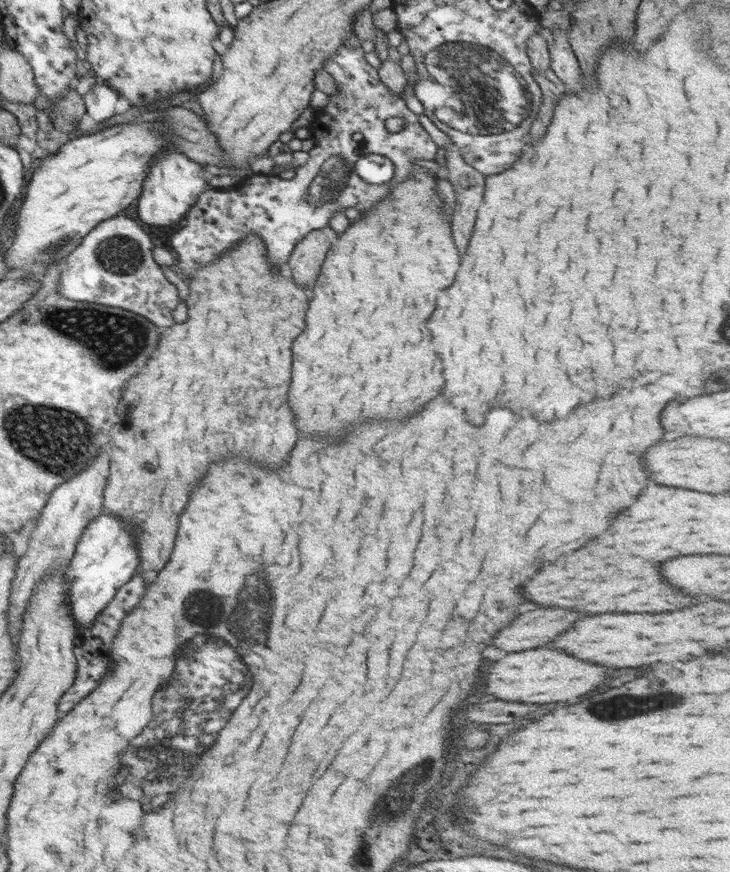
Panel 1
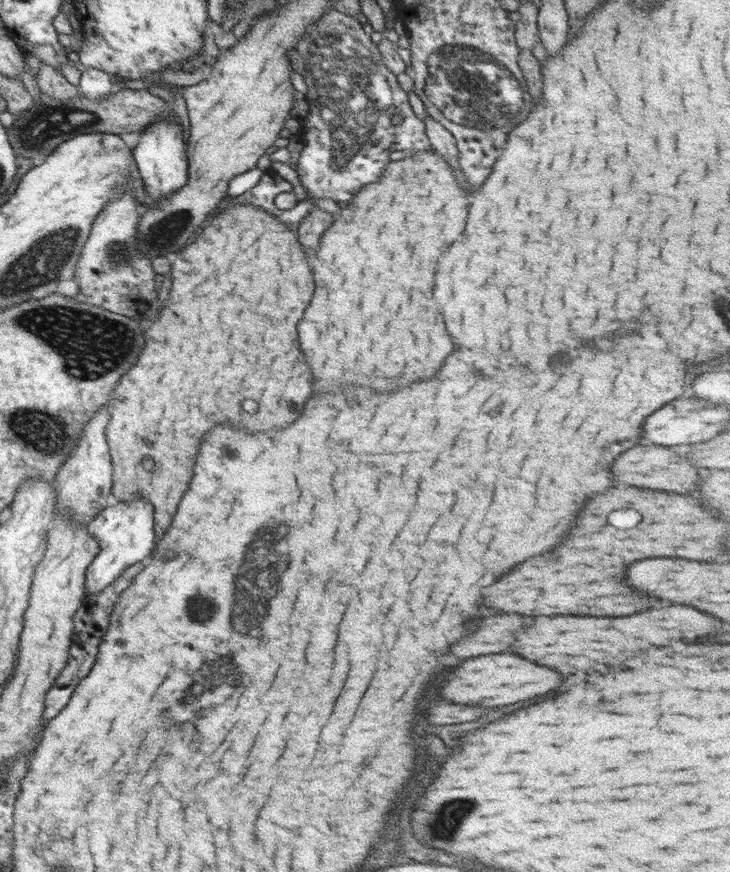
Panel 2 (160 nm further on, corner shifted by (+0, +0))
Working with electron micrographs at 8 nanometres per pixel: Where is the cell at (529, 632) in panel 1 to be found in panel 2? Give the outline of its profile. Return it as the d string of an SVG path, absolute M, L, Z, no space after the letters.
M502 614L502 616L486 618L480 630L460 638L460 642L456 642L456 646L452 646L450 652L458 658L502 652L514 642L514 632L518 628L524 628L524 622L520 616Z

